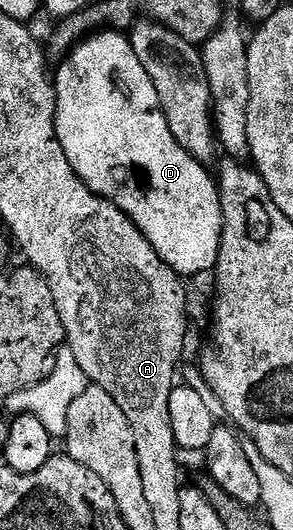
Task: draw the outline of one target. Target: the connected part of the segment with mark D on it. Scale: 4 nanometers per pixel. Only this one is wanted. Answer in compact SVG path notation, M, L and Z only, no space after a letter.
M99 30L88 35L86 39L75 45L73 51L62 61L63 66L59 73L54 73L53 83L55 85L55 129L57 138L65 150L65 158L73 166L73 170L89 186L93 194L101 198L111 200L127 215L135 225L141 230L141 234L157 250L157 254L169 267L181 278L187 276L199 276L202 272L214 273L215 265L219 262L219 247L221 246L221 230L223 229L223 211L221 210L221 198L219 197L219 185L216 177L211 176L204 165L198 164L192 156L186 152L173 138L173 130L169 130L169 122L163 113L161 102L157 98L157 89L153 86L153 78L145 70L141 58L133 50L130 39L119 30Z

